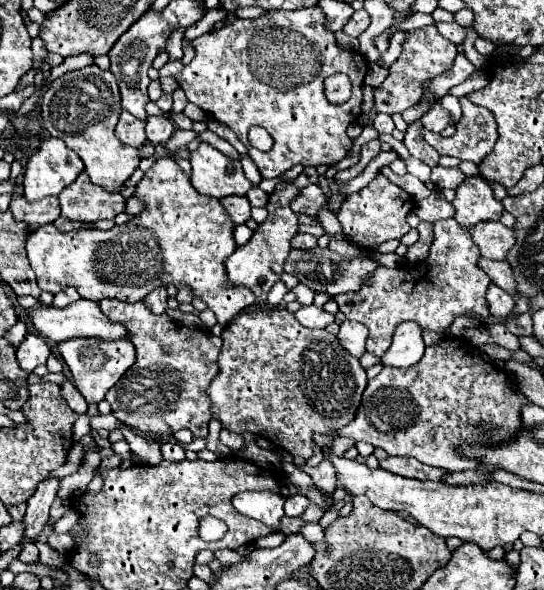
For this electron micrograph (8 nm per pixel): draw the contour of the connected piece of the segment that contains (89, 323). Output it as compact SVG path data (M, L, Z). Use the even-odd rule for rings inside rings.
M79 299L71 305L67 305L65 309L57 309L53 305L35 305L29 311L29 319L33 323L33 327L45 335L47 339L61 343L67 339L77 339L77 337L97 337L97 339L107 339L107 341L115 341L115 339L127 339L127 329L119 327L119 323L111 323L111 319L103 317L103 311L99 311L99 303L95 301L87 301L87 299Z

